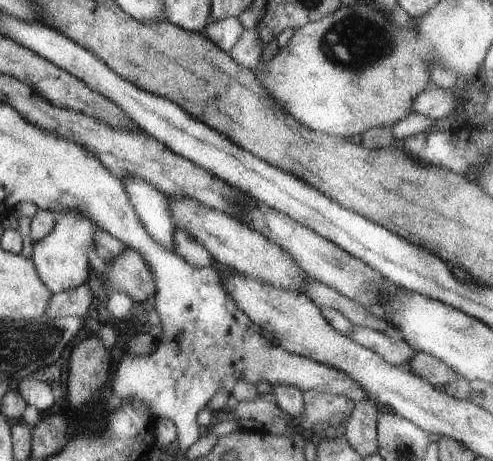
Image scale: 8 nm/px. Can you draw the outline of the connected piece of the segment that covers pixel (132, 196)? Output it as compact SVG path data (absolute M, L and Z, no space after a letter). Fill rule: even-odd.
M124 177L121 182L133 212L150 239L174 252L172 232L175 228L167 212L167 196L136 177Z

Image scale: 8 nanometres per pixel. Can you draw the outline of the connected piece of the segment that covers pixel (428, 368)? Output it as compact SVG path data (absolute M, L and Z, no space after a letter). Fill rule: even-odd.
M423 351L414 352L413 356L404 362L404 369L433 386L443 387L447 382L453 382L459 377L440 360Z

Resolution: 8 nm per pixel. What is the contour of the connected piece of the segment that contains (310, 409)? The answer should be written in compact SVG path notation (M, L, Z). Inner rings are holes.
M316 390L302 391L303 412L297 422L302 429L313 431L319 438L339 436L343 432L343 422L350 415L354 402L341 395L322 393Z

